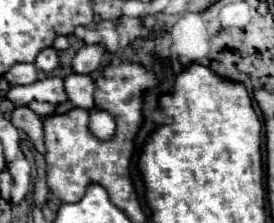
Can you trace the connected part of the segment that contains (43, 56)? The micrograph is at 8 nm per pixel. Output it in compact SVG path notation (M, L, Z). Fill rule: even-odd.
M45 48L43 52L39 52L39 56L35 58L35 66L43 72L51 72L53 68L57 68L59 64L59 56L55 48Z

